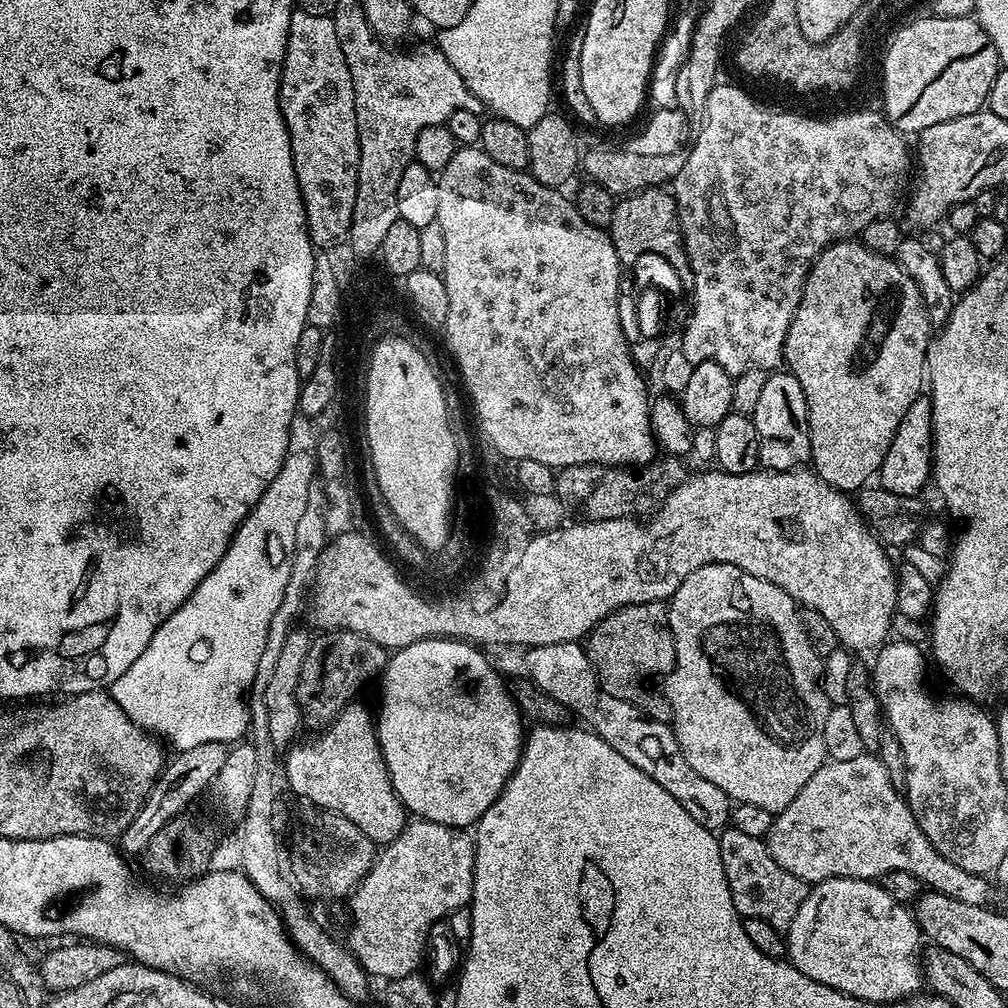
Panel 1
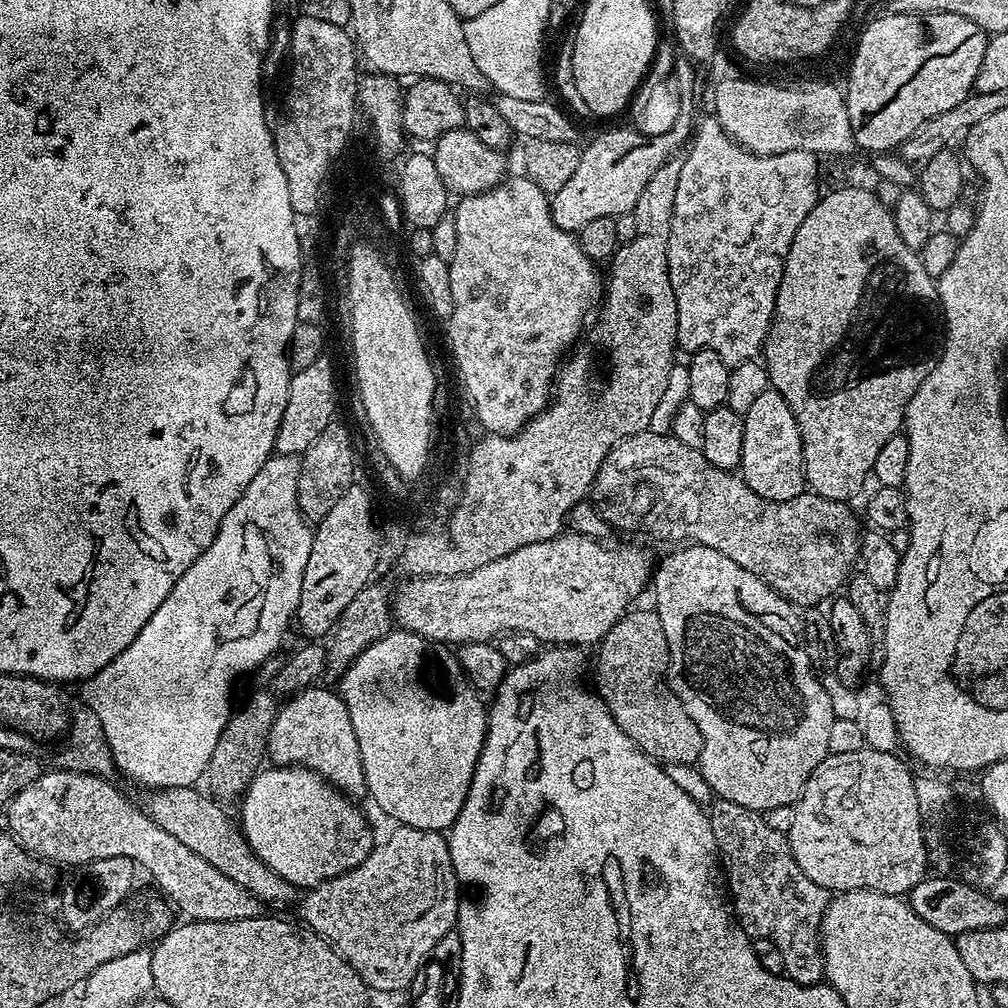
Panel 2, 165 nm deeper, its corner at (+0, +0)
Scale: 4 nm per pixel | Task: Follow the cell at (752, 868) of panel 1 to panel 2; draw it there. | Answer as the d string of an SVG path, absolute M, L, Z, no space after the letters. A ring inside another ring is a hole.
M717 799L711 805L708 821L714 830L714 842L718 842L730 903L740 929L753 940L769 940L778 946L778 950L782 950L782 958L786 958L784 975L789 980L799 984L821 983L824 980L824 952L820 949L820 927L828 909L830 893L802 874L802 866L794 862L787 835L766 826L759 811Z

